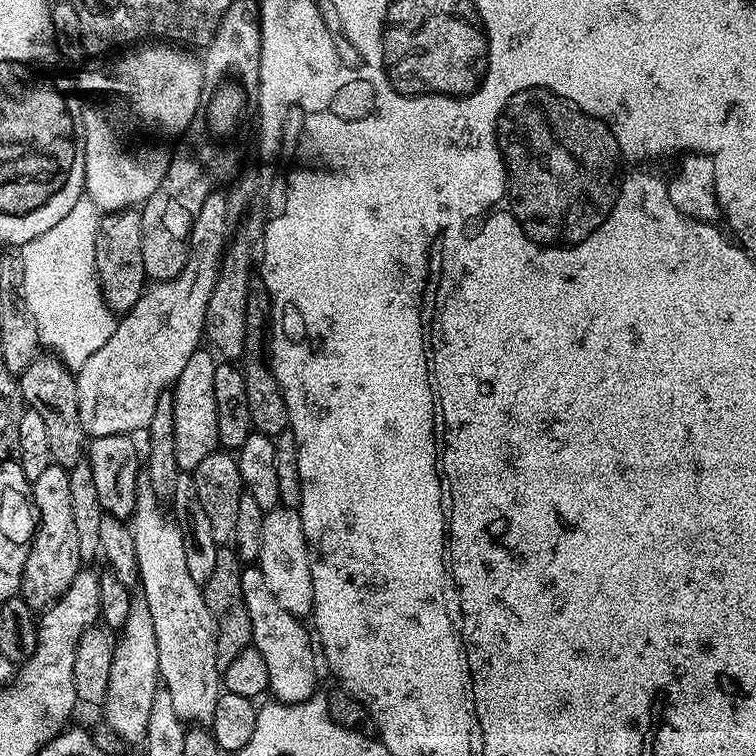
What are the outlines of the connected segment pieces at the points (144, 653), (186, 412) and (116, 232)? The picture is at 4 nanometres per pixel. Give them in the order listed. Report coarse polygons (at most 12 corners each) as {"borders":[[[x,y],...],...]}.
{"borders":[[[143,598],[112,645],[104,720],[143,745],[161,687],[154,618]],[[190,354],[176,379],[174,458],[190,474],[217,451],[217,361]],[[101,215],[96,277],[116,314],[144,292],[142,218]]]}

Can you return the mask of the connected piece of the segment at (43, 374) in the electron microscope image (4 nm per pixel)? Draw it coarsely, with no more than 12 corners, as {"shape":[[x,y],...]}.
{"shape":[[39,354],[18,376],[46,426],[52,463],[86,456],[73,369]]}

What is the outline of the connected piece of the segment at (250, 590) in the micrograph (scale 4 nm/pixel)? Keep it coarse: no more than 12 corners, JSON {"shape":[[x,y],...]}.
{"shape":[[241,567],[251,647],[281,704],[317,695],[309,629]]}

